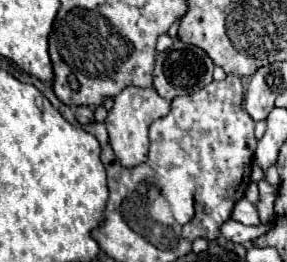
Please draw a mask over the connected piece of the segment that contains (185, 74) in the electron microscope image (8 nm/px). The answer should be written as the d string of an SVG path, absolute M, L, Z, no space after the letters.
M175 38L173 46L157 56L157 64L155 64L155 72L153 72L153 88L157 90L157 94L161 98L171 102L175 96L191 94L191 92L197 92L203 86L211 84L213 82L213 68L215 68L215 64L207 56L205 50L191 46L191 44L185 44L179 38Z

